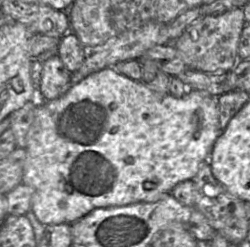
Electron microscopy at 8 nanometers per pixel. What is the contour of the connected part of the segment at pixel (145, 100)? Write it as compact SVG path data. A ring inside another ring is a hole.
M106 67L90 74L79 82L74 82L70 89L59 98L42 101L37 105L33 123L27 133L26 160L22 183L34 189L31 210L43 225L72 224L97 208L120 207L140 202L154 203L159 201L166 194L169 194L178 183L191 180L196 175L200 163L209 159L212 146L221 133L217 97L200 90L188 90L180 98L176 98L170 93L161 94L141 81L135 81L120 74L114 67Z

